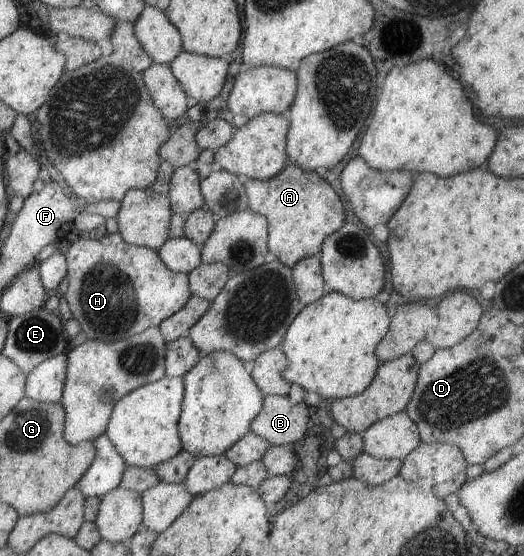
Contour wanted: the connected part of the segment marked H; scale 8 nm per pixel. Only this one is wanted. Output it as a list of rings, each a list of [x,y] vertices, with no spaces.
[[[116,231],[104,234],[100,239],[83,239],[78,234],[69,238],[68,249],[64,253],[68,279],[66,292],[62,297],[67,301],[72,319],[90,340],[104,343],[117,342],[143,332],[150,326],[157,326],[163,319],[180,309],[191,296],[187,274],[170,271],[158,257],[156,250],[146,246],[126,243]]]

